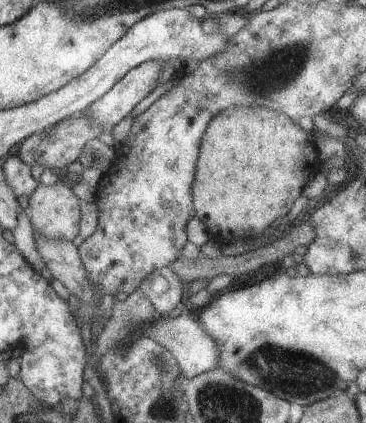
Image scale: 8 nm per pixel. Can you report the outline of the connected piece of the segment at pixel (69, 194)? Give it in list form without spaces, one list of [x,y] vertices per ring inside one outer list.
[[[65,181],[55,185],[40,184],[30,197],[29,212],[36,233],[47,239],[73,241],[81,233],[81,203]]]

